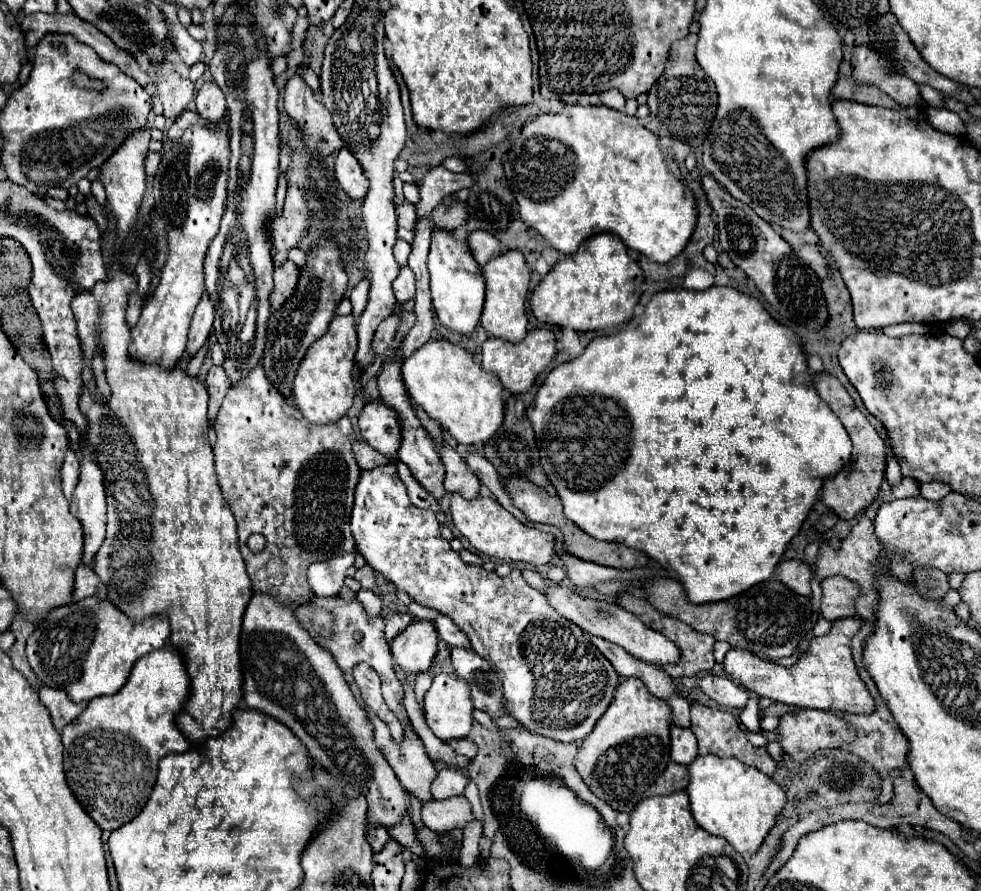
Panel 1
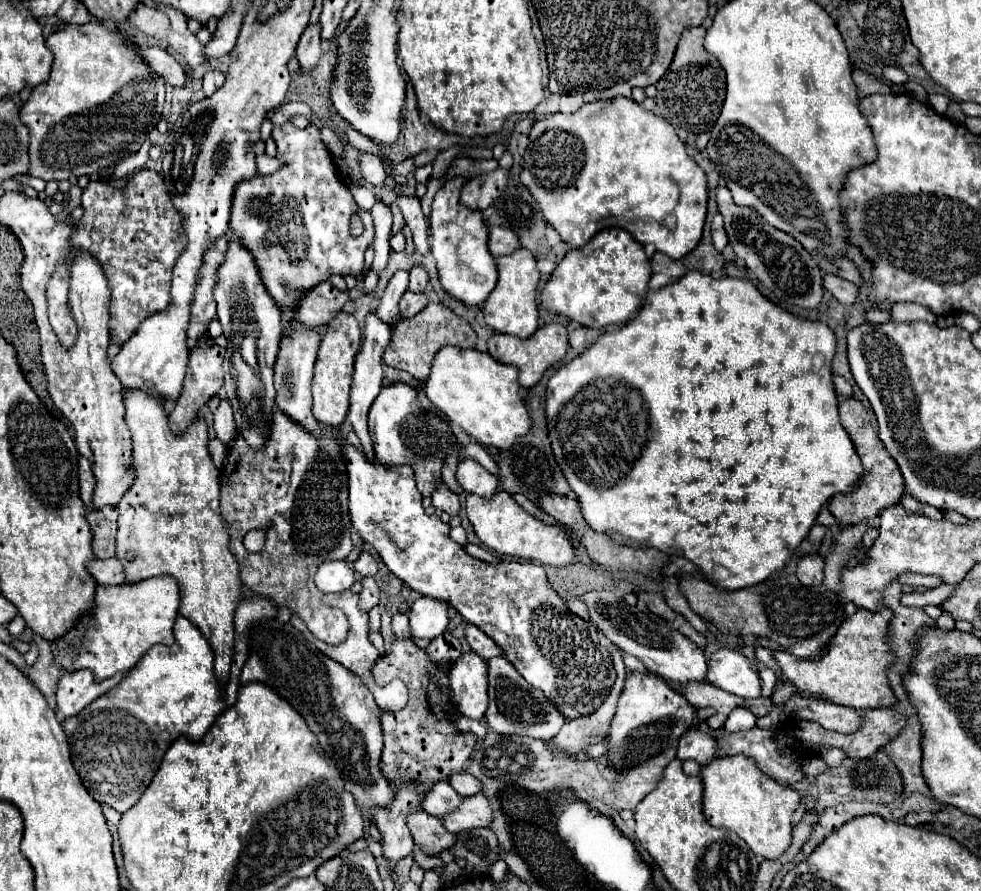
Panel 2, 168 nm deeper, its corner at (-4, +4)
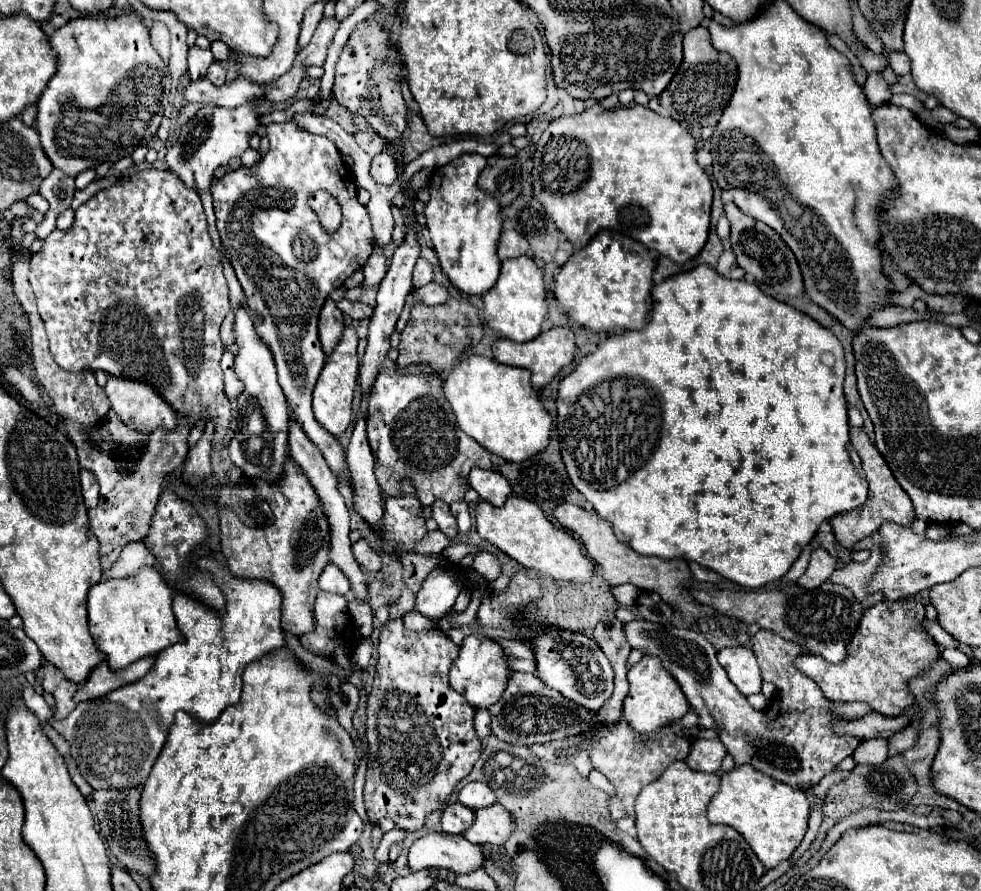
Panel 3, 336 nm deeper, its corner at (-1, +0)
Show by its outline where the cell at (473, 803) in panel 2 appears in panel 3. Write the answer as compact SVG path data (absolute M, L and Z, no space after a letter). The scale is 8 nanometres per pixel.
M497 802L489 808L475 810L475 822L463 834L463 838L475 844L505 844L513 830L515 818Z

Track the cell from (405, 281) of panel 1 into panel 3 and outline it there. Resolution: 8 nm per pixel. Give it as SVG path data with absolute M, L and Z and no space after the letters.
M419 258L415 264L415 270L413 270L413 286L421 288L421 286L429 284L431 280L433 280L433 266L425 258Z

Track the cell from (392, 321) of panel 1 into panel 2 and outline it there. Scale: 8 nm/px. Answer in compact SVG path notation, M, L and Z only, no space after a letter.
M404 292L404 296L400 298L400 314L398 320L406 320L416 316L424 306L426 306L426 296L424 294L414 294L414 292Z

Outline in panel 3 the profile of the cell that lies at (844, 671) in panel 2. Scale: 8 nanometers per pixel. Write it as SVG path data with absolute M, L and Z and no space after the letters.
M917 598L895 600L893 604L879 602L865 610L857 634L847 644L845 662L829 664L823 656L803 654L795 658L795 666L819 684L827 700L867 702L883 716L899 716L915 702L907 686L909 680L925 674L939 658L939 646L923 628L923 618L925 606Z

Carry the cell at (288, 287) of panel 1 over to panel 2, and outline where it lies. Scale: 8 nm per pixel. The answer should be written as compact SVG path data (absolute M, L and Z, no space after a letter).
M320 282L312 286L304 296L298 300L298 306L294 308L294 318L308 328L320 328L326 326L336 312L344 308L348 302L348 292L338 290L330 282Z

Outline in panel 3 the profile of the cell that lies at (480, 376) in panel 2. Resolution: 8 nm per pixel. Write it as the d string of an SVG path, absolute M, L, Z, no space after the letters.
M473 354L445 378L443 390L463 432L491 454L507 462L521 462L549 446L553 420L531 386L529 370L505 366L497 360Z

